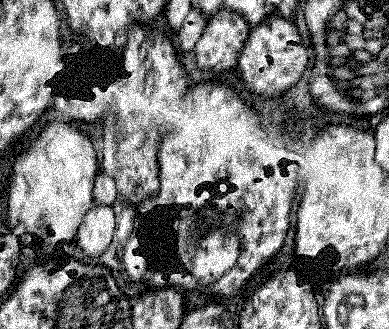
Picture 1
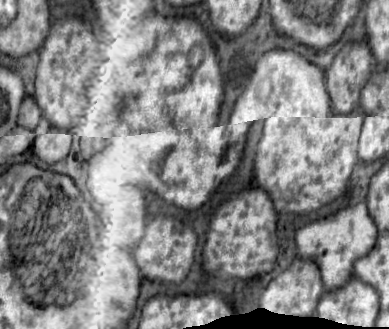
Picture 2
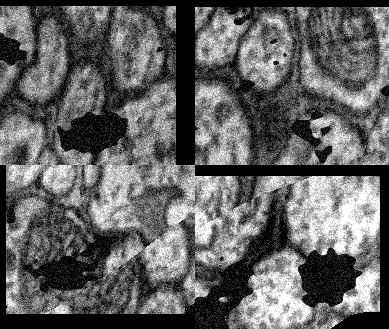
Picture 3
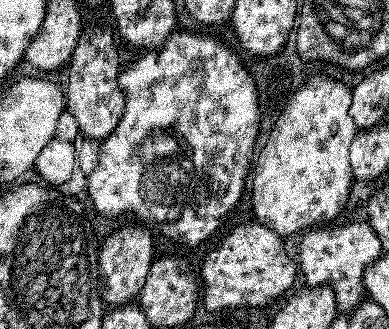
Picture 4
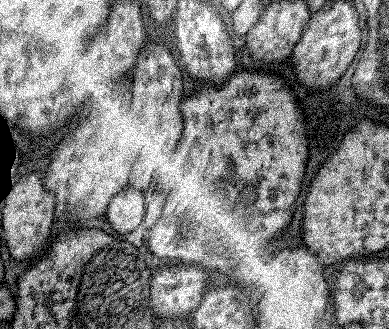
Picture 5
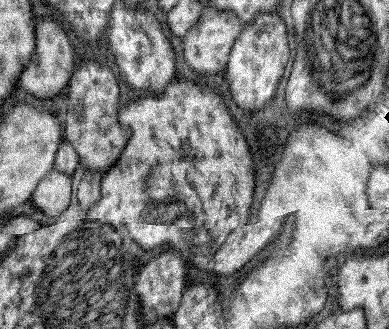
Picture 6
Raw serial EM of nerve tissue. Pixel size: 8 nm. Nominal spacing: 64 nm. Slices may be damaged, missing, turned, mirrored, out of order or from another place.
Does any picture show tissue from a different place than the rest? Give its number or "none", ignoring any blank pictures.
none

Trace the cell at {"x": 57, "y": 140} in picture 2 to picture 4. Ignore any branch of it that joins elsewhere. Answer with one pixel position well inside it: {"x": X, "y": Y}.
{"x": 55, "y": 162}

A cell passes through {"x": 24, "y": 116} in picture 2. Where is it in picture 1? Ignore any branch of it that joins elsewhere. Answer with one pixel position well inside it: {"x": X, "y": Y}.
{"x": 105, "y": 191}

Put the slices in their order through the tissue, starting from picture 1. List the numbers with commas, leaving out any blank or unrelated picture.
1, 5, 4, 6, 3, 2

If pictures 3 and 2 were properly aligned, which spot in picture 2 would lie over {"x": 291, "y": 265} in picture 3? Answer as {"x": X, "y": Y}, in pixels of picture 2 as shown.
{"x": 257, "y": 214}

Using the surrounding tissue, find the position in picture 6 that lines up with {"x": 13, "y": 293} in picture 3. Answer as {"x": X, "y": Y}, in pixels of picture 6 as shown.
{"x": 27, "y": 300}

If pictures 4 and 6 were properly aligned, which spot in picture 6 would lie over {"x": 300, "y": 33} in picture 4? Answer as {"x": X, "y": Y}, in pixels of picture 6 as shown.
{"x": 288, "y": 90}

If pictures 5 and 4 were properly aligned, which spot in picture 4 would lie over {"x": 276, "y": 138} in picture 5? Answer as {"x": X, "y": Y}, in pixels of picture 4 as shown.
{"x": 230, "y": 114}

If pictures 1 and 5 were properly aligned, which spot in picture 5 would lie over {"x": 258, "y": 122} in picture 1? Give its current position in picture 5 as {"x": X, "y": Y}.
{"x": 303, "y": 120}

